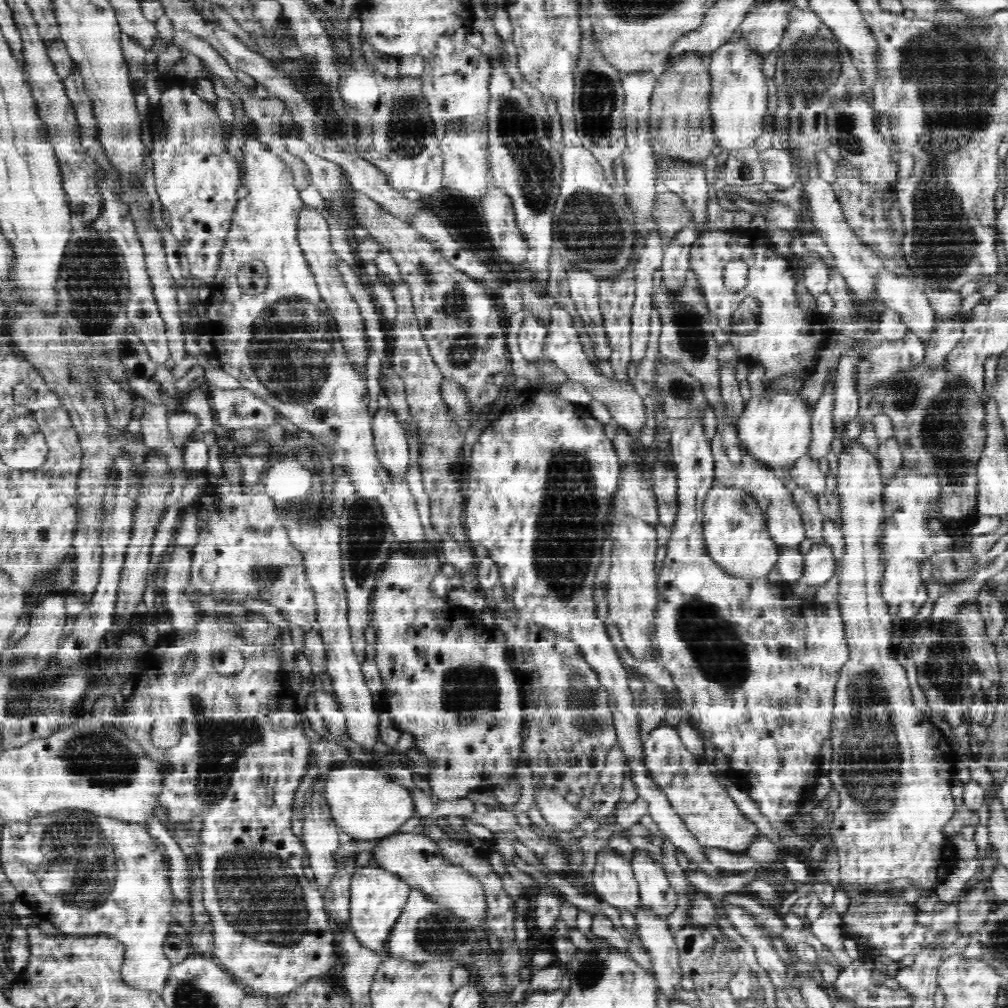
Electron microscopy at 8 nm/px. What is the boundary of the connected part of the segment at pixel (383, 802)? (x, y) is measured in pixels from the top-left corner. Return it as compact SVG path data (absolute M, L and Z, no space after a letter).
M350 763L336 766L331 769L321 769L312 786L310 786L310 798L304 794L302 798L302 812L300 818L306 819L305 812L315 796L315 789L322 787L320 795L326 801L332 821L341 832L360 840L374 840L376 837L393 833L413 814L414 803L410 799L410 793L392 780L386 780L382 774L378 774L372 768L366 766L352 766Z

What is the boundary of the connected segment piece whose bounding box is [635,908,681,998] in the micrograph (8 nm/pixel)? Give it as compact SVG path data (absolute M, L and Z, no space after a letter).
M642 908L635 915L638 931L636 935L642 941L652 960L654 976L666 998L676 995L676 986L680 982L680 970L677 961L676 942L670 933L667 921L649 916Z

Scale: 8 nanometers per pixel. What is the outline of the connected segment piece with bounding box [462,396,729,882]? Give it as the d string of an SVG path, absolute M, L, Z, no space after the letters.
M544 396L534 398L536 408L506 410L502 418L498 418L492 424L492 428L484 430L478 436L476 444L470 450L470 468L468 472L463 470L462 475L462 491L465 495L463 526L467 542L470 545L482 544L488 549L488 555L499 566L499 580L505 590L514 596L514 604L516 608L520 608L520 612L524 612L524 616L540 620L540 624L552 630L572 632L572 636L580 640L584 652L588 652L588 660L596 664L596 672L600 672L604 686L610 693L610 710L614 716L613 720L616 720L614 724L618 735L617 745L626 757L630 779L638 797L648 804L649 815L677 851L684 853L691 867L704 872L710 880L722 882L724 878L728 878L729 873L710 861L706 848L676 813L660 783L653 778L650 767L646 765L645 740L640 735L642 719L633 701L626 666L620 660L610 634L606 631L606 619L602 620L596 615L598 604L594 598L594 582L598 576L598 566L602 560L600 550L606 538L620 478L620 467L613 443L606 438L604 425L590 414L588 405L564 400L562 408L560 404L552 404L552 396L548 396L548 400L544 400Z

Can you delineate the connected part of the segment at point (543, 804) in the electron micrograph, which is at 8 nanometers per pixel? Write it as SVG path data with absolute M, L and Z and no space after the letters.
M538 788L536 805L540 806L541 814L547 824L559 831L573 831L579 834L580 824L589 818L584 810L568 802L564 795L548 791L548 789Z

